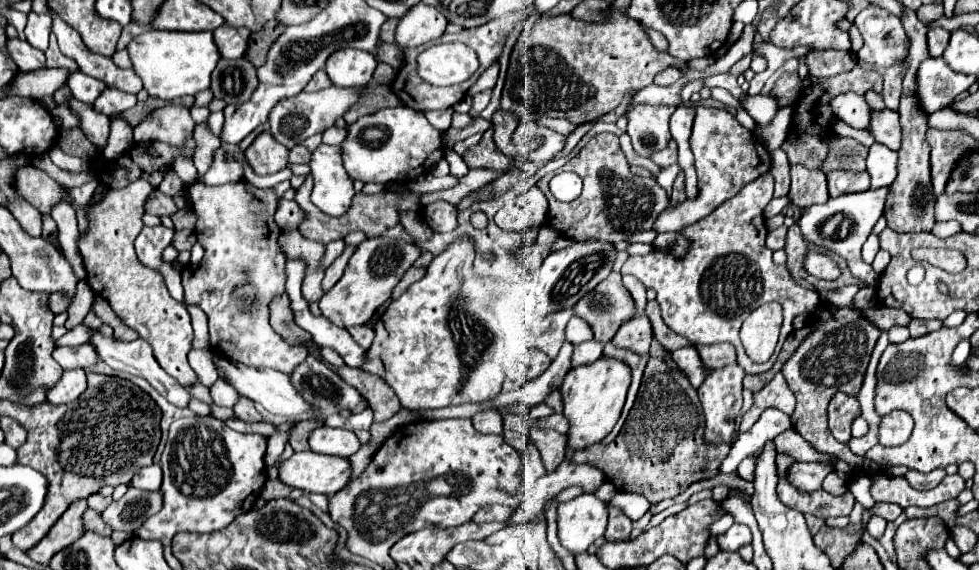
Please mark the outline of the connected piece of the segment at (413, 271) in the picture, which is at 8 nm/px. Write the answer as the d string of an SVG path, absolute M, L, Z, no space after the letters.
M411 267L411 269L403 275L403 279L397 283L397 287L393 289L393 299L397 299L399 295L403 295L403 293L407 291L407 287L413 285L415 281L419 281L423 275L425 275L425 267L421 267L421 269L419 269L419 267Z

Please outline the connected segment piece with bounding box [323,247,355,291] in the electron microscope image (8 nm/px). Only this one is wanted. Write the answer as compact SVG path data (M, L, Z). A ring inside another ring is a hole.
M345 247L343 255L341 255L341 257L339 257L339 259L325 271L325 279L323 279L323 289L325 289L325 291L329 291L333 285L341 279L347 261L349 261L349 257L353 255L353 249L355 249L355 247Z

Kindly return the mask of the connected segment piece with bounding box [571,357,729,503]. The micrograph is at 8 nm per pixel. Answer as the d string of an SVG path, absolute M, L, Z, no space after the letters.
M651 357L641 379L637 401L629 411L619 437L611 445L597 443L587 449L575 451L571 453L571 461L595 465L605 473L607 481L611 481L619 491L633 491L643 495L649 503L659 503L663 499L677 497L697 481L717 477L723 457L727 457L727 453L729 453L727 445L719 445L719 449L715 449L713 445L703 445L703 411L697 399L697 391L693 389L689 379L683 377L679 371L671 369L663 359Z

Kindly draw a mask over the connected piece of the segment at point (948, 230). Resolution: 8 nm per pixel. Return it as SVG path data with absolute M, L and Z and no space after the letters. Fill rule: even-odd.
M937 221L935 225L933 225L933 235L935 237L951 237L951 235L955 235L955 233L959 233L961 231L961 225L957 223L957 221L945 221L945 223L941 223L941 221Z

